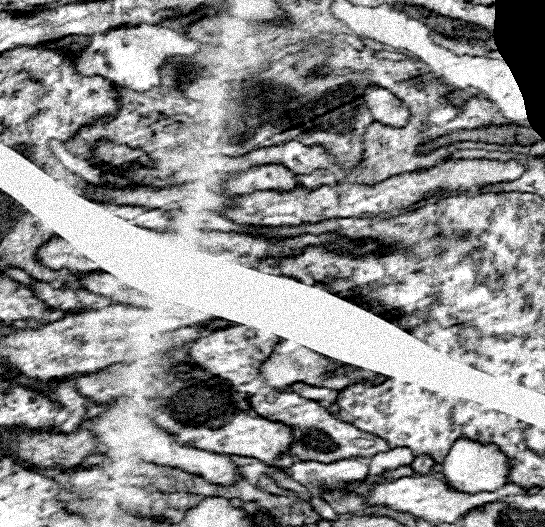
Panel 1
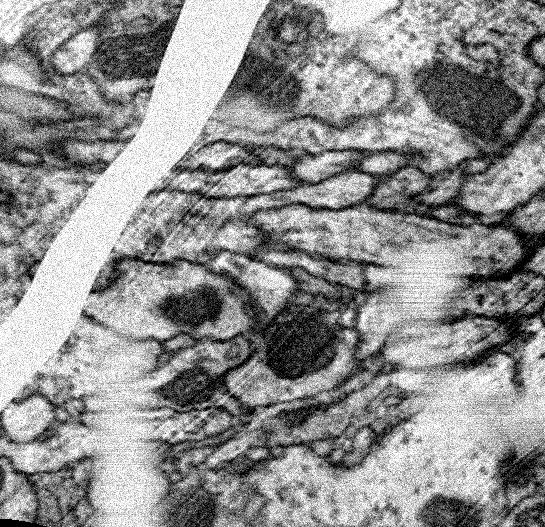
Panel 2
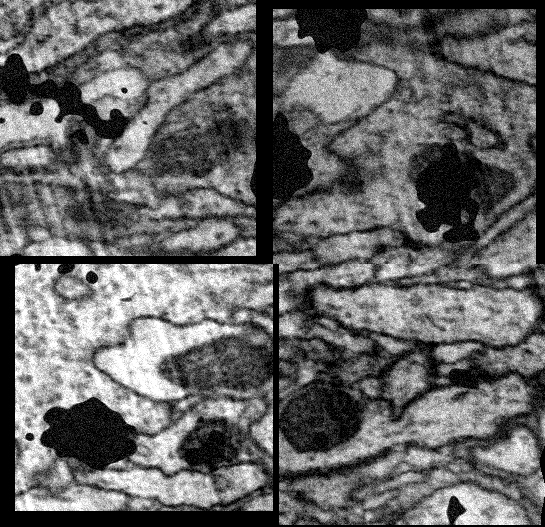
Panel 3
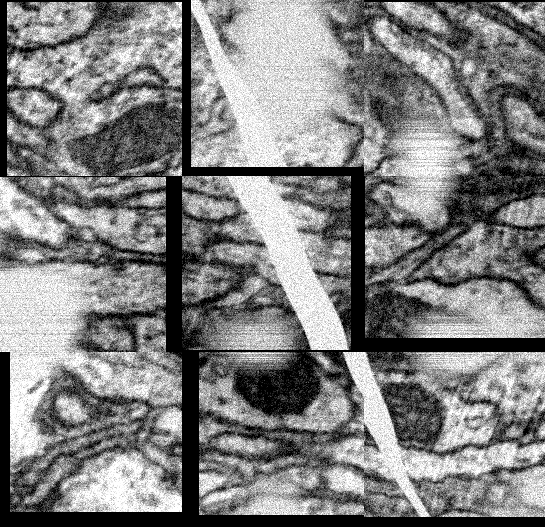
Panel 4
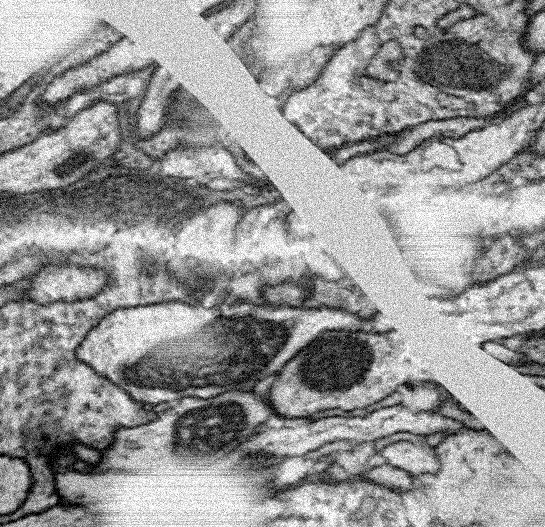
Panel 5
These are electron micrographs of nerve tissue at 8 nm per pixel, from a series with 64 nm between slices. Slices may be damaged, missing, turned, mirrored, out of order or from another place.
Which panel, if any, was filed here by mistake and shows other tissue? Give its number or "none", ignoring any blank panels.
none

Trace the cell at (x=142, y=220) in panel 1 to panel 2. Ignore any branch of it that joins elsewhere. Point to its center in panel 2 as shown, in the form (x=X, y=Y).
(x=381, y=164)

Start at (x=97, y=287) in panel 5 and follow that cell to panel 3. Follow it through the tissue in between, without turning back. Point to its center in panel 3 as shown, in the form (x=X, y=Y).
(x=71, y=289)

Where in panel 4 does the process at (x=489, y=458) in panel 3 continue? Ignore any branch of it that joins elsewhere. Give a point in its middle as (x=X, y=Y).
(x=68, y=407)

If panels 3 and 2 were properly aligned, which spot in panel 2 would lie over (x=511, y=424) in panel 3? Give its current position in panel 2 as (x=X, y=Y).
(x=497, y=356)

